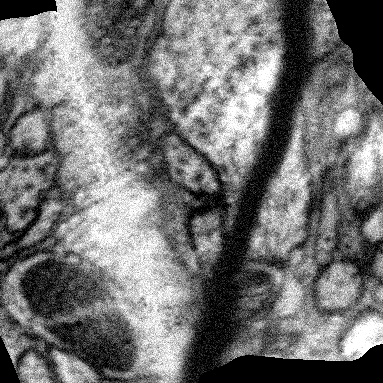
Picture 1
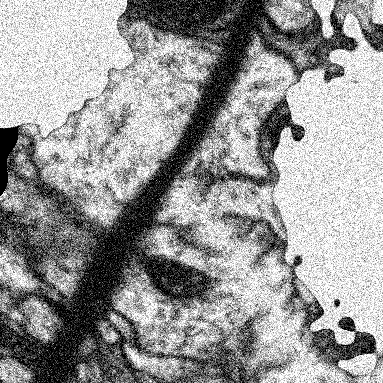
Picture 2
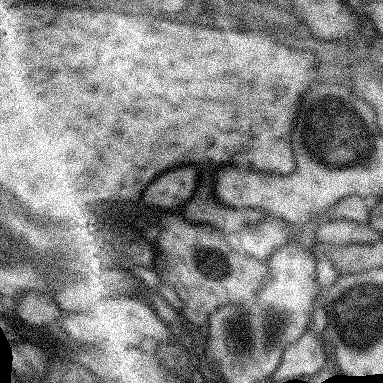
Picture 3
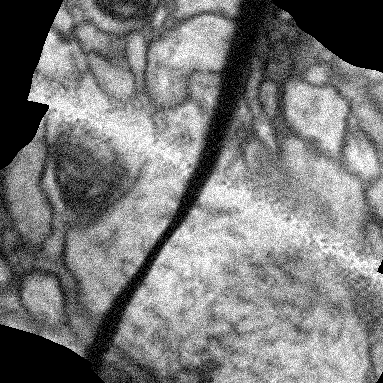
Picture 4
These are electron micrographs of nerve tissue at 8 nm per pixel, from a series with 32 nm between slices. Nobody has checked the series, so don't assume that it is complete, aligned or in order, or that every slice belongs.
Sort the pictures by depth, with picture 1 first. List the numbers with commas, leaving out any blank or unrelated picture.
1, 3, 4, 2

